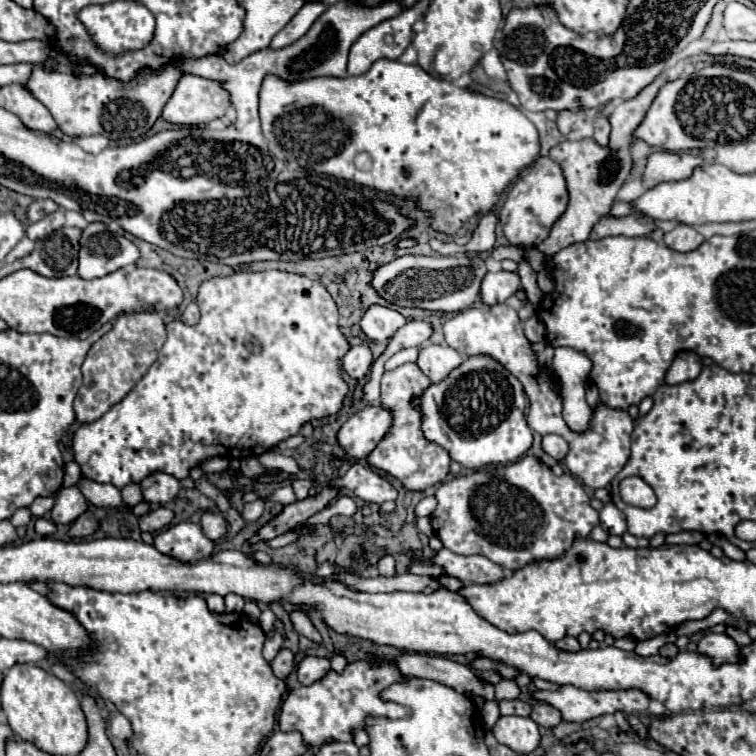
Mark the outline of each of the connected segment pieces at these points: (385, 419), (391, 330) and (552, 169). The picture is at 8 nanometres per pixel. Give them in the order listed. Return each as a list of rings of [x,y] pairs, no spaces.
[[[370,405],[352,415],[338,431],[340,447],[356,457],[366,459],[392,429],[392,411],[382,405]]]
[[[372,305],[366,311],[366,315],[362,317],[360,327],[368,339],[388,341],[404,323],[406,323],[406,319],[400,313],[396,313],[394,309],[388,309],[382,305]]]
[[[540,157],[530,167],[530,177],[524,181],[518,181],[510,189],[500,209],[500,223],[502,223],[504,235],[508,237],[510,245],[536,247],[550,235],[552,225],[562,217],[562,213],[566,211],[566,205],[568,205],[568,187],[566,187],[562,167],[550,157]]]

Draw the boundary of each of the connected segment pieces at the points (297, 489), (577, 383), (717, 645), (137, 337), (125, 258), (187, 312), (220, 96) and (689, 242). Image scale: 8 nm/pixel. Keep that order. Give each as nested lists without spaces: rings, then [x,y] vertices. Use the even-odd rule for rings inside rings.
[[[294,476],[291,485],[297,499],[302,500],[309,496],[309,488],[316,487],[317,483],[313,480],[298,479],[296,476]]]
[[[556,347],[552,359],[552,375],[564,399],[564,417],[570,429],[586,429],[592,409],[584,397],[584,385],[592,371],[592,359],[572,347]]]
[[[708,633],[698,641],[698,653],[710,655],[714,665],[720,665],[722,661],[738,661],[738,645],[724,633]]]
[[[158,311],[120,313],[112,329],[106,335],[102,335],[86,355],[86,361],[82,365],[84,383],[74,399],[76,419],[80,423],[92,423],[100,419],[112,405],[122,401],[126,393],[148,371],[148,367],[156,361],[164,341],[166,341],[166,325]]]
[[[90,223],[82,231],[78,257],[78,275],[82,279],[96,279],[120,267],[136,263],[140,253],[136,245],[128,241],[124,235],[110,231],[102,223]]]
[[[190,303],[190,305],[184,309],[184,313],[180,315],[180,319],[182,319],[186,325],[196,325],[198,319],[200,319],[200,309],[198,309],[198,305],[196,305],[196,303]]]
[[[184,73],[166,103],[162,117],[176,125],[206,125],[224,115],[230,105],[228,93],[210,79]]]
[[[678,225],[676,229],[664,235],[664,243],[678,253],[690,253],[704,243],[704,237],[688,225]]]

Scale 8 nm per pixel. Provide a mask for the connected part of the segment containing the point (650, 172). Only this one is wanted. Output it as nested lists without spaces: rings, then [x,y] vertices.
[[[668,151],[652,153],[648,157],[648,165],[642,177],[644,189],[652,189],[666,181],[688,179],[692,171],[702,163],[704,163],[702,157],[690,155],[690,153],[668,153]]]

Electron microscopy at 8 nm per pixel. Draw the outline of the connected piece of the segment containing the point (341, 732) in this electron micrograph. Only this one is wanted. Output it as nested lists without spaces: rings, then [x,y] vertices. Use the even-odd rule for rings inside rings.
[[[356,661],[346,665],[344,673],[334,673],[330,669],[324,679],[308,687],[300,685],[288,693],[278,715],[278,727],[280,731],[300,731],[308,747],[324,745],[330,741],[352,741],[352,729],[364,727],[366,715],[390,719],[406,717],[408,711],[404,707],[380,699],[380,691],[400,679],[402,673],[398,673],[398,669],[392,663],[370,665],[368,661]]]

